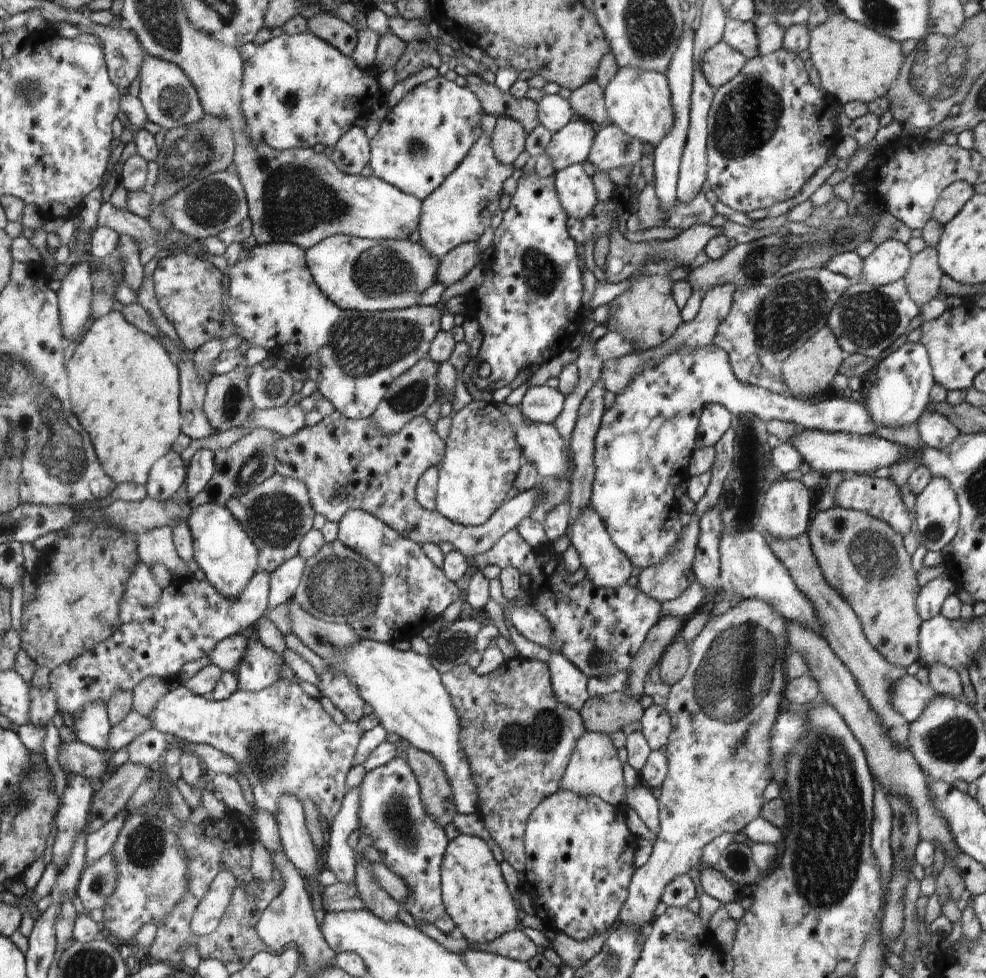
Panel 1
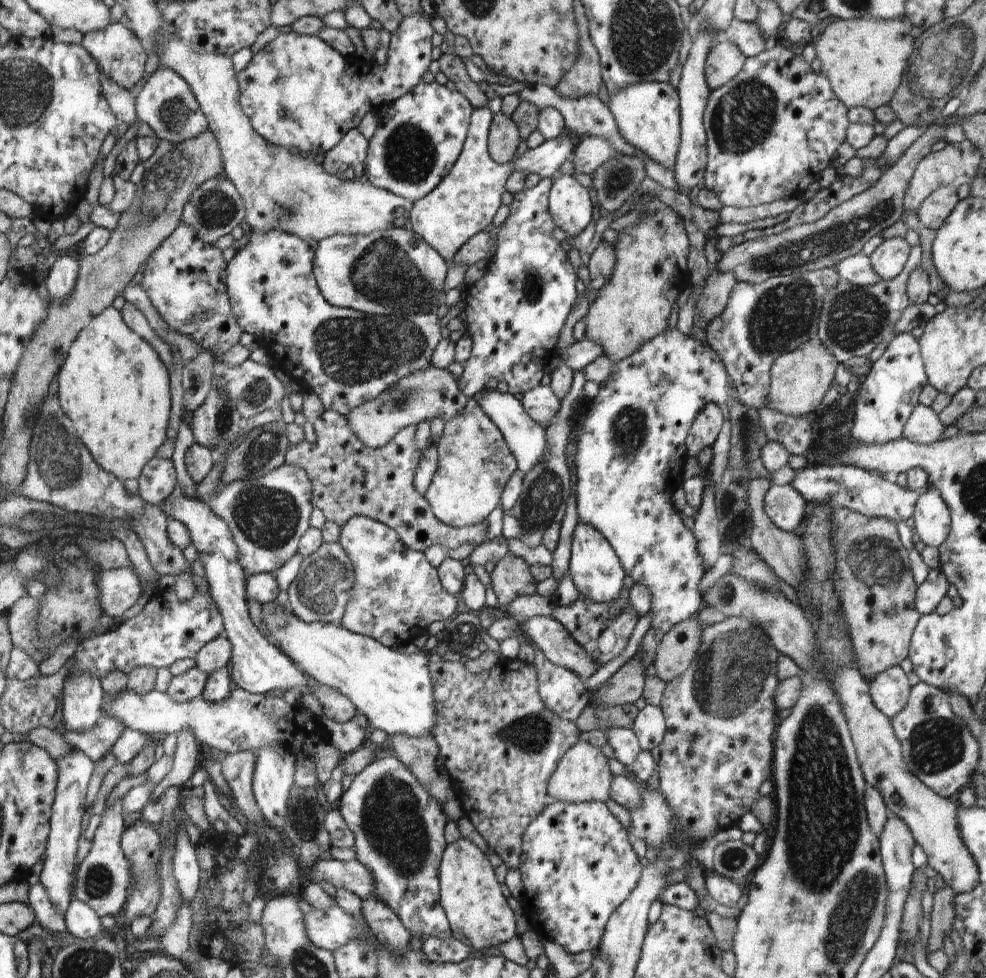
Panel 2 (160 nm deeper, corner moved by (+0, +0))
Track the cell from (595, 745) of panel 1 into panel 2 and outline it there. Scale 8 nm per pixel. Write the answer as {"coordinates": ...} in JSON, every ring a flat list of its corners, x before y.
{"coordinates":[[580,741,560,760,559,766,548,784,547,797,549,801,558,800,558,802,597,801,605,803,610,799,612,778,614,778,614,774,608,766,608,758,604,756,602,750,590,742]]}

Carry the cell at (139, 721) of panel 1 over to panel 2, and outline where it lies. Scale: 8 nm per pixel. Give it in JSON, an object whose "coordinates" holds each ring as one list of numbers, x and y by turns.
{"coordinates":[[102,716,98,718,94,728,84,732,74,732,74,730,68,732,63,724,57,730,64,736,66,742,70,742,73,749,84,752,92,763,96,764,116,744,126,726,114,716]]}

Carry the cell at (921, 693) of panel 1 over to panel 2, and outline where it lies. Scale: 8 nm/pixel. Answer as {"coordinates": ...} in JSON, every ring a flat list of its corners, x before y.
{"coordinates":[[898,665,880,672,871,680,869,692,874,706,892,720,898,712,906,708,910,688,912,685,909,683,908,674]]}

